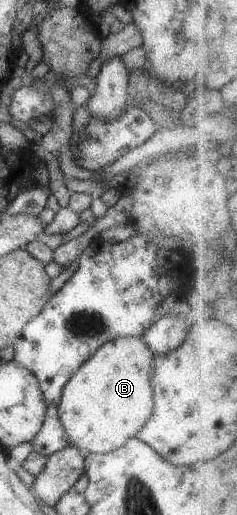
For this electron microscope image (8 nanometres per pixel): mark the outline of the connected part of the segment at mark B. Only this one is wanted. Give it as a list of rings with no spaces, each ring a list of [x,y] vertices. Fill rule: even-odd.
[[[117,337],[116,339],[106,342],[103,346],[100,346],[97,349],[97,352],[95,352],[89,360],[86,360],[85,364],[83,364],[83,366],[81,366],[81,368],[79,368],[79,370],[69,378],[69,382],[67,382],[67,384],[65,384],[65,388],[63,388],[61,400],[59,400],[58,415],[61,420],[61,424],[63,424],[63,428],[65,428],[65,434],[67,434],[70,444],[77,446],[77,448],[83,452],[83,455],[107,454],[107,452],[113,452],[113,449],[125,444],[125,442],[131,437],[135,437],[137,432],[145,426],[145,423],[153,414],[154,407],[154,390],[152,386],[153,357],[154,354],[149,350],[149,347],[145,344],[145,341],[142,338]]]

